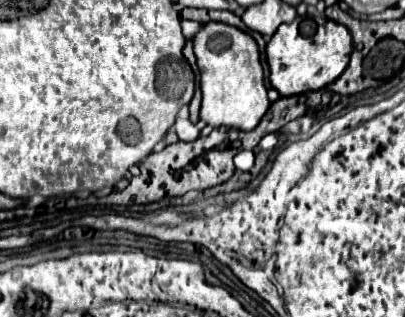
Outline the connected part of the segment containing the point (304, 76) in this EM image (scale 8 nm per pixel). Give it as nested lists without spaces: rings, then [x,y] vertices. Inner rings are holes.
[[[297,16],[291,24],[277,28],[265,48],[269,84],[279,92],[281,98],[319,90],[343,74],[349,64],[351,50],[351,36],[343,24],[325,20],[325,16]]]

